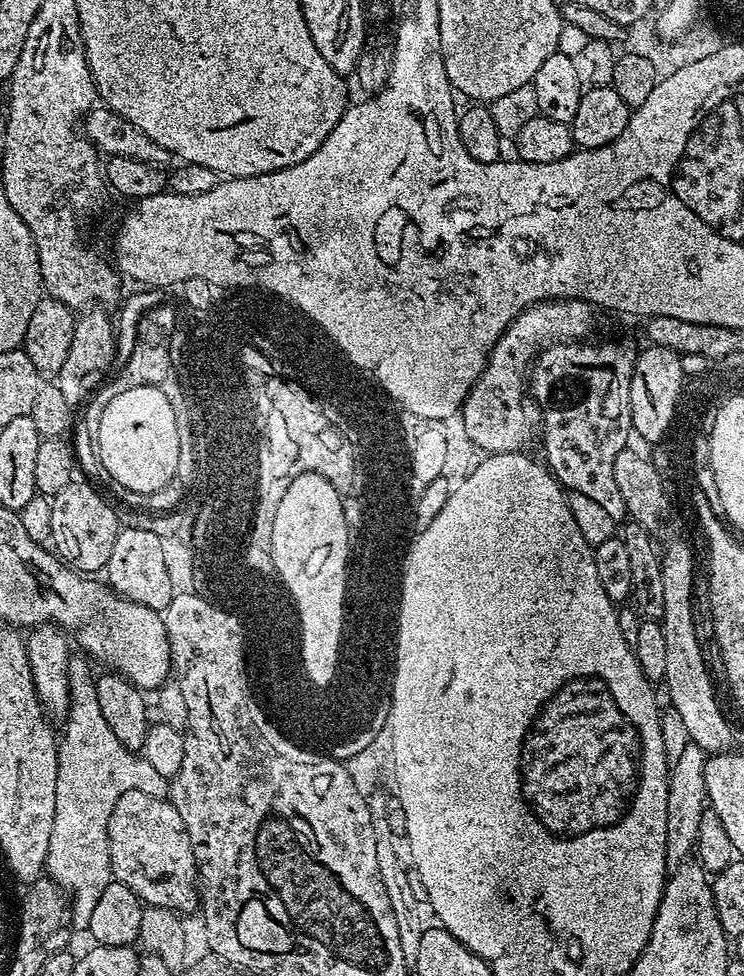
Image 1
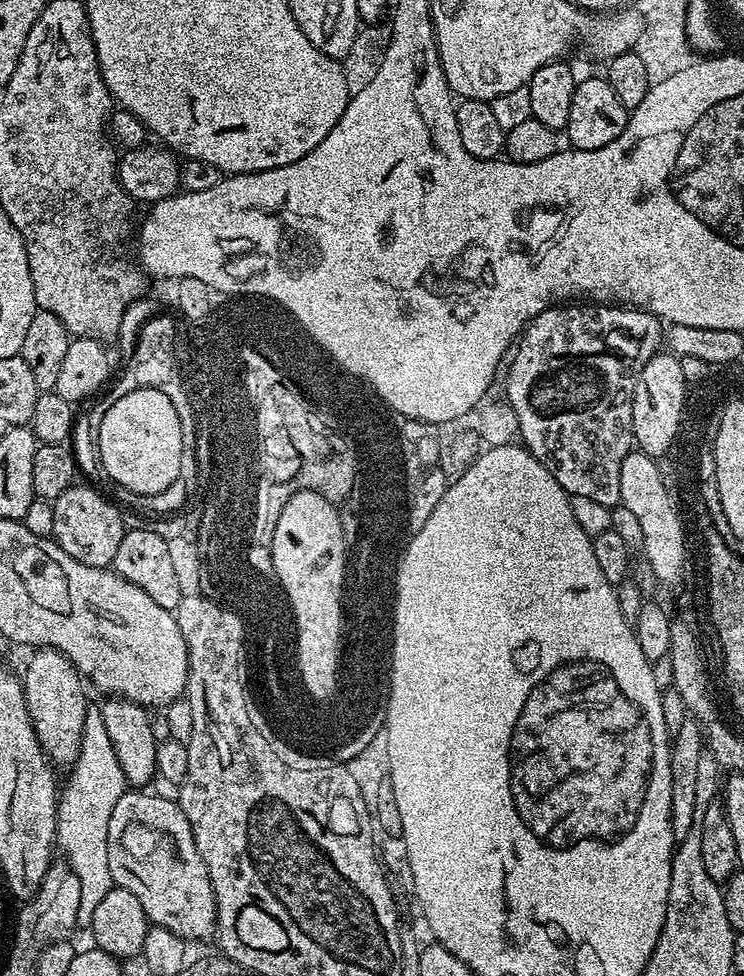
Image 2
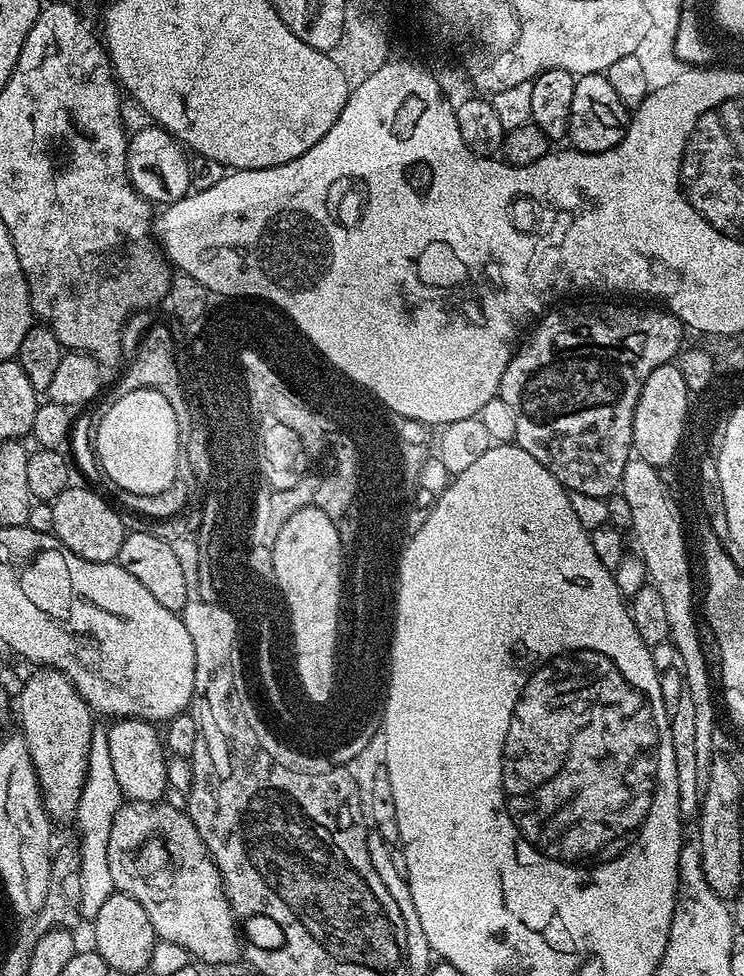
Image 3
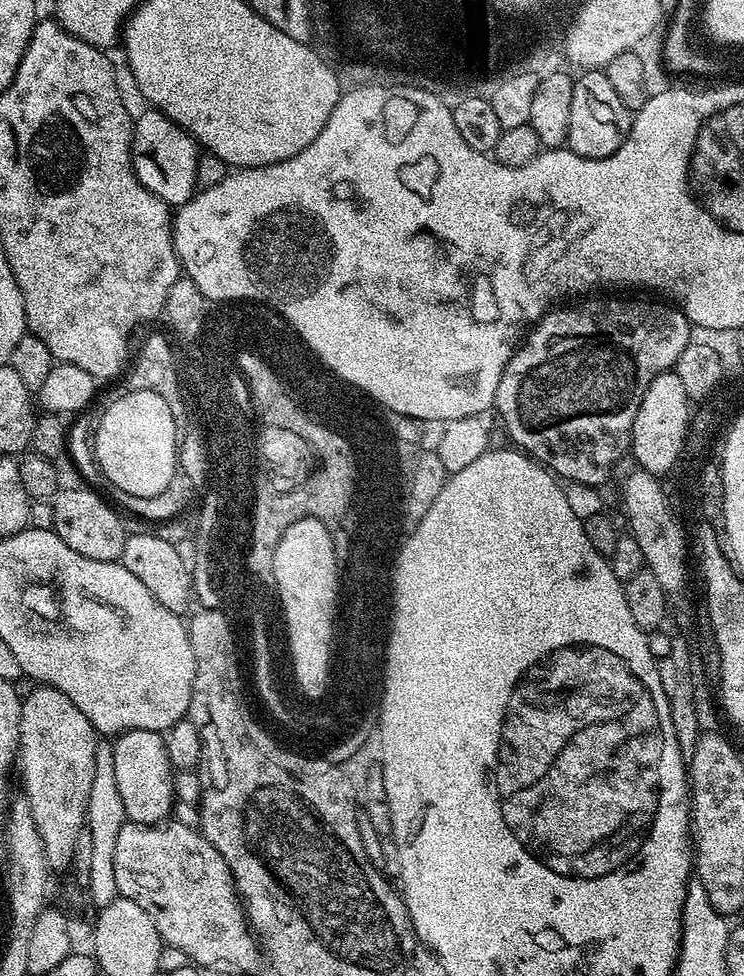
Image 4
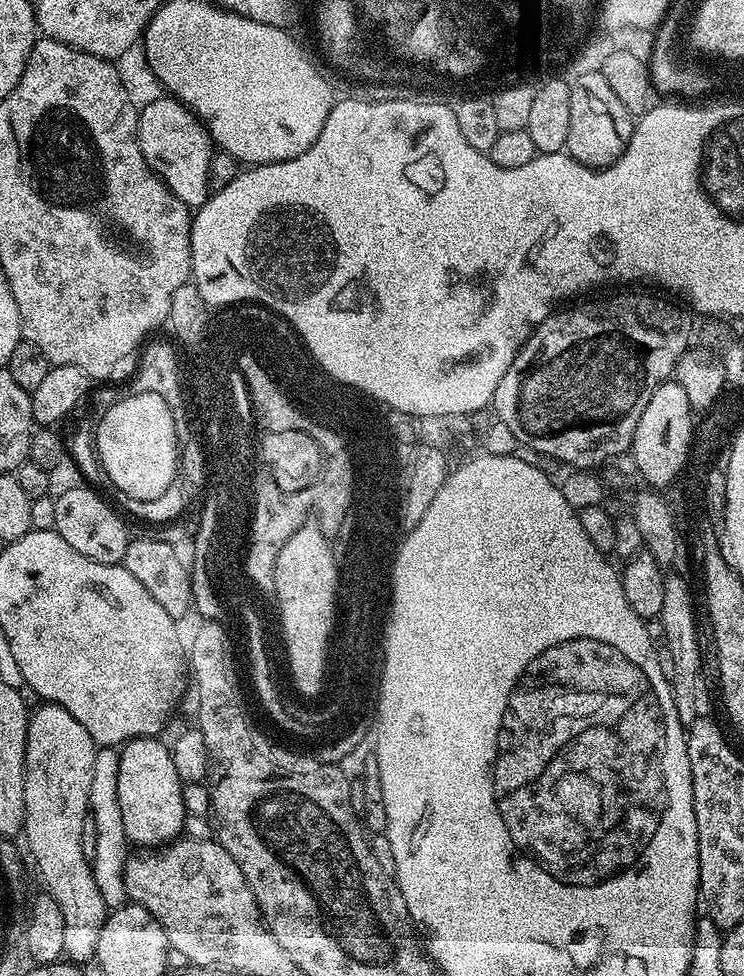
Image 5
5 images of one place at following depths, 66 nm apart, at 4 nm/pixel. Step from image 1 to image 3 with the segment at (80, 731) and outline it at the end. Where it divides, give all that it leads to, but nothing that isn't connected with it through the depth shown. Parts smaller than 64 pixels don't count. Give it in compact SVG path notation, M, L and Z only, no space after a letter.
M100 726L93 727L92 741L90 742L90 754L88 755L88 773L86 774L86 782L84 789L80 795L78 802L78 810L74 813L74 825L80 831L78 843L81 852L81 880L82 880L82 900L81 914L85 921L91 922L96 919L98 910L102 910L106 898L110 898L112 893L116 891L114 886L114 878L110 878L110 861L106 855L106 846L110 846L110 826L114 826L114 814L118 814L122 797L120 787L118 786L118 778L114 778L114 765L110 762L110 746L108 745L107 731Z

